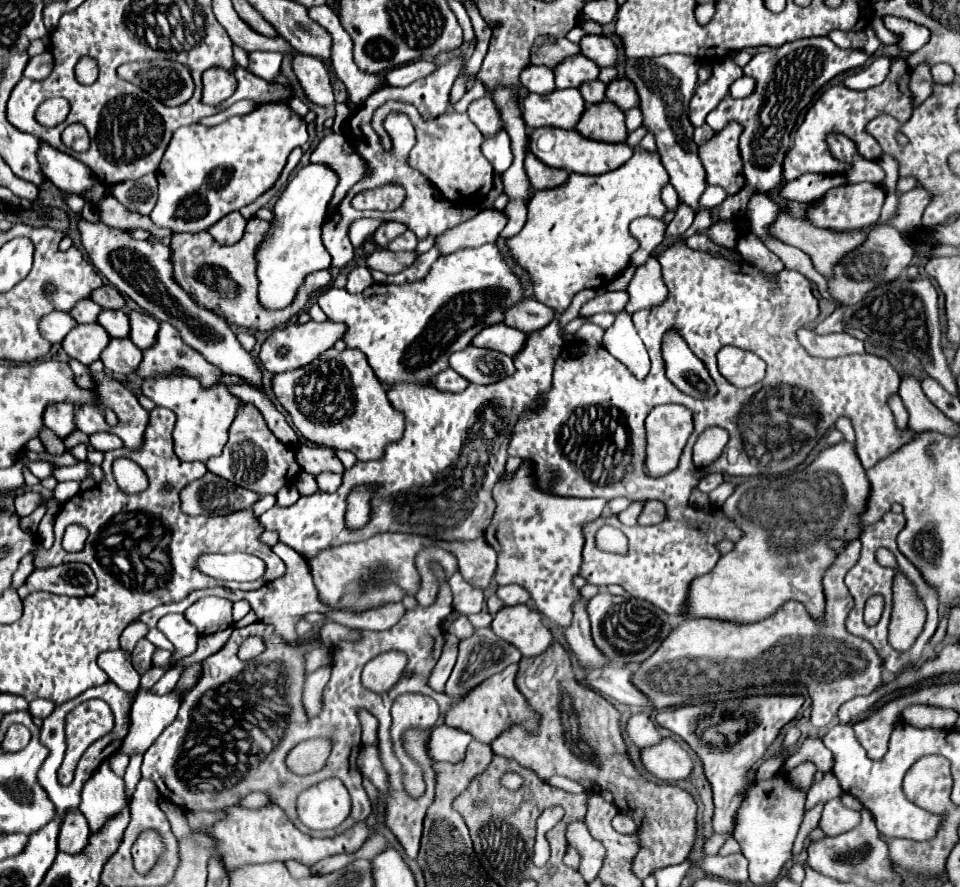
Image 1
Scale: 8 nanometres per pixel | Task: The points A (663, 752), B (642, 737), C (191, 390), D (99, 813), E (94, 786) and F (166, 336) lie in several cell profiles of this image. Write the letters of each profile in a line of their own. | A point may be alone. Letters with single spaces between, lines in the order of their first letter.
A
B
C
D E
F

